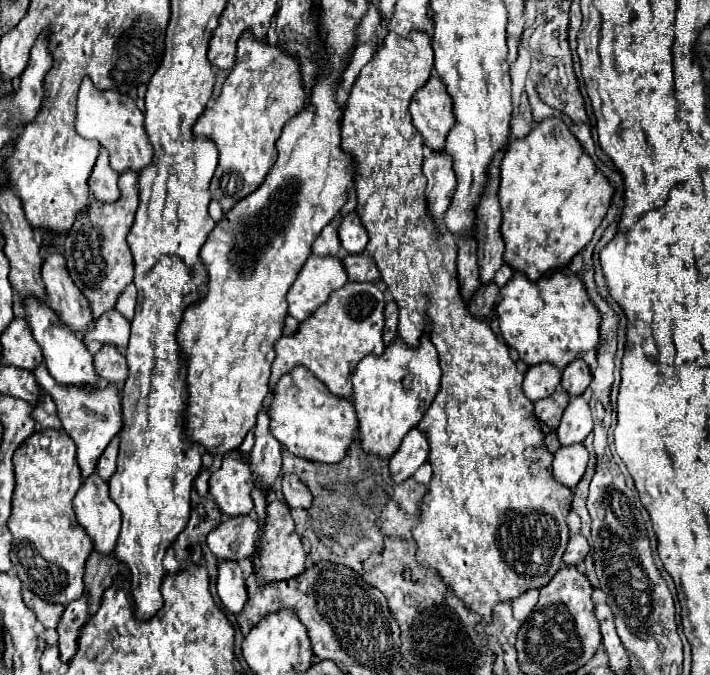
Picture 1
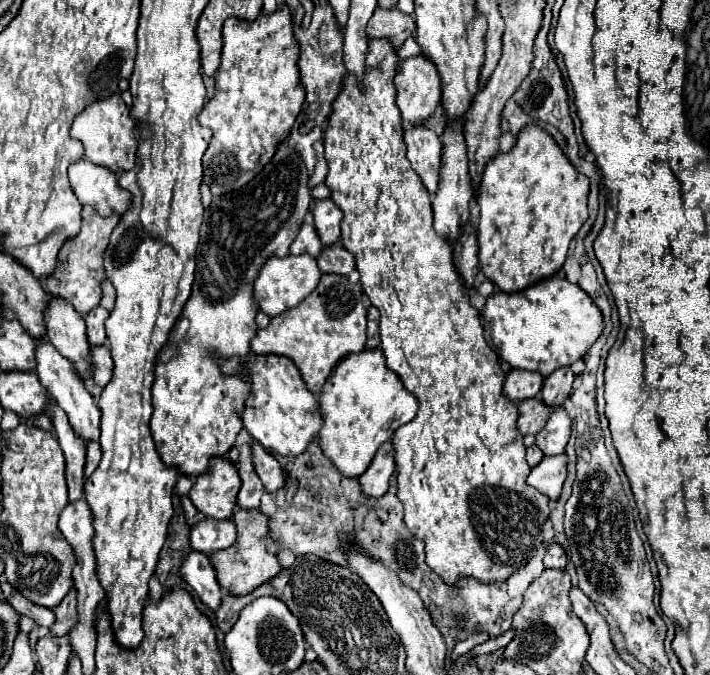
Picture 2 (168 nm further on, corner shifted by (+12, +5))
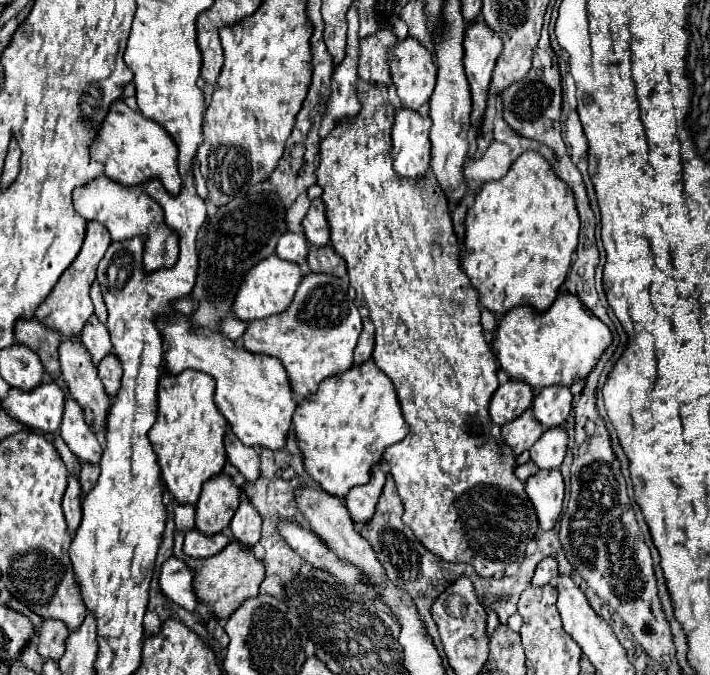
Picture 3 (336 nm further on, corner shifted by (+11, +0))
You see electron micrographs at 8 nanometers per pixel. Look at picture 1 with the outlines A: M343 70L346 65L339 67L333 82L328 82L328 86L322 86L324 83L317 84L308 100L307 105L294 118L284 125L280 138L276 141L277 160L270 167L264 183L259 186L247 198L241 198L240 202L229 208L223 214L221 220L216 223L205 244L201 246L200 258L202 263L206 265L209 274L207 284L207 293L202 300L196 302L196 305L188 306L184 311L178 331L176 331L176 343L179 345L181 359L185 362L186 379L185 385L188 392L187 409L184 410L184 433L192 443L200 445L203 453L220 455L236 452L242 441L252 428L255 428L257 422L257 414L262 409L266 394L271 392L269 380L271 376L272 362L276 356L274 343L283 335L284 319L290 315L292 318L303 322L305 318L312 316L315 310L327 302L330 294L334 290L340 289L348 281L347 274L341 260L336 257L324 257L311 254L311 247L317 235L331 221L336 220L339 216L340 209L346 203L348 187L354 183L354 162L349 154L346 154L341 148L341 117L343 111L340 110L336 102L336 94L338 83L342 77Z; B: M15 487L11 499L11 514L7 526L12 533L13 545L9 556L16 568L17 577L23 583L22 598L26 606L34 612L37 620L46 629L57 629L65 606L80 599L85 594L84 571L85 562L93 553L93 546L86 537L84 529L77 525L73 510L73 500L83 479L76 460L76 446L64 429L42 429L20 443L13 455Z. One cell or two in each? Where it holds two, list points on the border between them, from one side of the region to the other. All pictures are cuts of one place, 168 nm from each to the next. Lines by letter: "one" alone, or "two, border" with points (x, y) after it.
A: two, border (311, 254), (303, 262), (297, 271), (294, 281), (287, 289), (286, 310), (289, 314)
B: two, border (23, 585), (37, 597), (52, 603), (60, 603), (64, 607)

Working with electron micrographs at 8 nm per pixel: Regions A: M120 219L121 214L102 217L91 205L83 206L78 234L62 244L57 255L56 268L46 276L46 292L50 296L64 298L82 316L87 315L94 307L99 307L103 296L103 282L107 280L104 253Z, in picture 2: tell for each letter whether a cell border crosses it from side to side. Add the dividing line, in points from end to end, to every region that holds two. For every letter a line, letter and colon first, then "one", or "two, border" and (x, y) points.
A: one

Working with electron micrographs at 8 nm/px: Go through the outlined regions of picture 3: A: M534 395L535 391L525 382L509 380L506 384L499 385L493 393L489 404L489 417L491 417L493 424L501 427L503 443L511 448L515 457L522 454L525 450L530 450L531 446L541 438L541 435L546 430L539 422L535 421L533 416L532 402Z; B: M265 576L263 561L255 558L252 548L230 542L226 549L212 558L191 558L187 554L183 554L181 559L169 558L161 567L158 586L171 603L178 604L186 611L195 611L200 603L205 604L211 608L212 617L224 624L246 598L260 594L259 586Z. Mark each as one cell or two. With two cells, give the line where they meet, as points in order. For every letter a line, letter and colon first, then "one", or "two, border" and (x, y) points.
A: two, border (531, 407), (516, 417), (501, 427)
B: two, border (180, 559), (190, 569), (192, 574), (192, 590), (199, 603)

